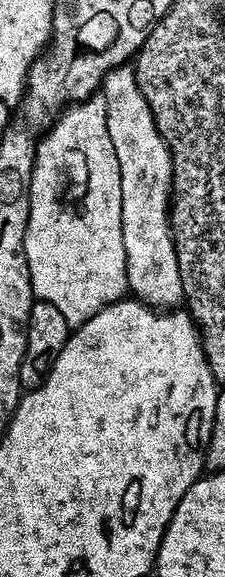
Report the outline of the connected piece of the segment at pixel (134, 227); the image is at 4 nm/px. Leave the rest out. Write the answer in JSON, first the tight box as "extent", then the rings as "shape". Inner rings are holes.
{"extent":[100,64,185,311],"shape":[[[132,64],[120,65],[118,69],[112,69],[101,82],[100,96],[105,98],[105,110],[107,111],[107,135],[111,135],[111,147],[115,147],[115,159],[119,159],[119,191],[121,192],[121,222],[123,223],[123,251],[125,252],[125,266],[127,267],[127,279],[129,280],[128,292],[136,300],[144,301],[152,305],[158,311],[169,311],[182,304],[185,292],[183,291],[183,279],[179,275],[179,263],[175,255],[175,243],[173,232],[169,226],[169,207],[173,192],[173,154],[169,151],[169,145],[159,135],[159,127],[155,127],[155,119],[151,115],[151,107],[147,107],[147,99],[143,91],[139,91],[137,74]]]}

